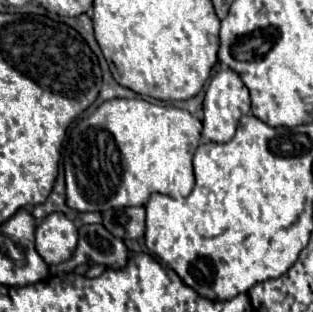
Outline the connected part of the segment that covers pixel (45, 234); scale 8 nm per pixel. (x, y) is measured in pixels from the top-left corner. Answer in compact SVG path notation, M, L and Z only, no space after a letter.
M60 212L46 216L36 228L36 252L44 258L46 264L60 264L70 260L76 244L76 224Z

